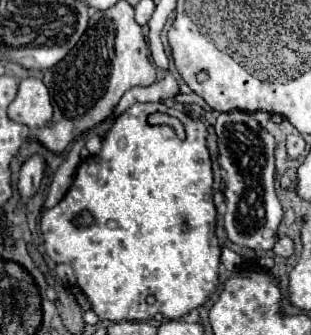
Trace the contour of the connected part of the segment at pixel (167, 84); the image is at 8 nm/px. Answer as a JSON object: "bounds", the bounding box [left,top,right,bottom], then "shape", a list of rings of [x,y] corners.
{"bounds":[113,73,179,117],"shape":[[[169,73],[165,79],[155,81],[153,85],[149,85],[145,89],[129,89],[129,93],[125,93],[125,97],[121,97],[121,101],[119,101],[113,117],[117,117],[119,113],[123,113],[135,101],[163,101],[163,99],[175,97],[177,93],[179,93],[179,85],[177,85],[175,77]]]}

